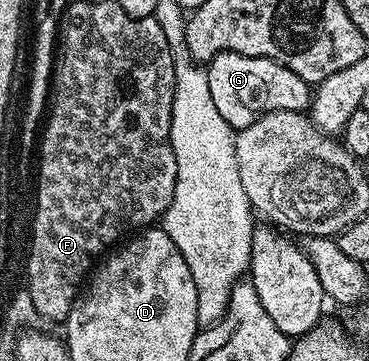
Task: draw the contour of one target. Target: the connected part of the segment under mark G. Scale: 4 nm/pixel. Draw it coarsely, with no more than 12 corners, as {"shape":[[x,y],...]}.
{"shape":[[223,52],[205,67],[235,131],[305,111],[311,83],[271,58]]}

